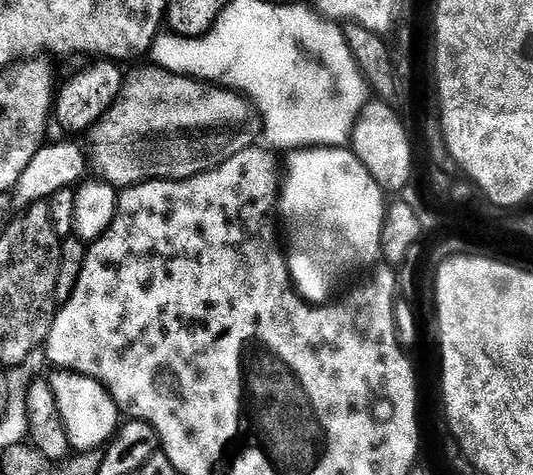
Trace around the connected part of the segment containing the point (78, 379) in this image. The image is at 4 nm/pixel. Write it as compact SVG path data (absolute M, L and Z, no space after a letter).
M55 371L52 374L49 380L57 399L57 411L61 411L61 423L65 423L72 450L79 455L91 455L102 450L119 432L121 424L121 414L111 392L97 379L80 373Z

